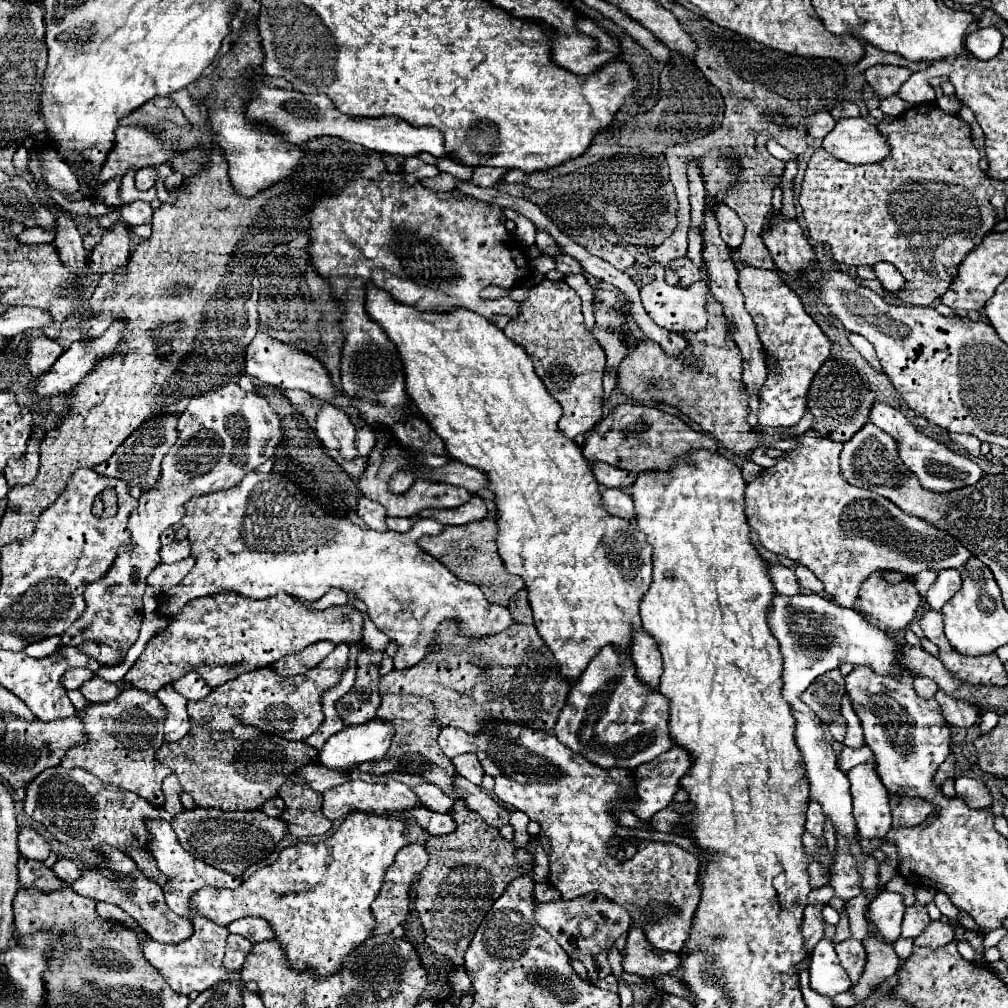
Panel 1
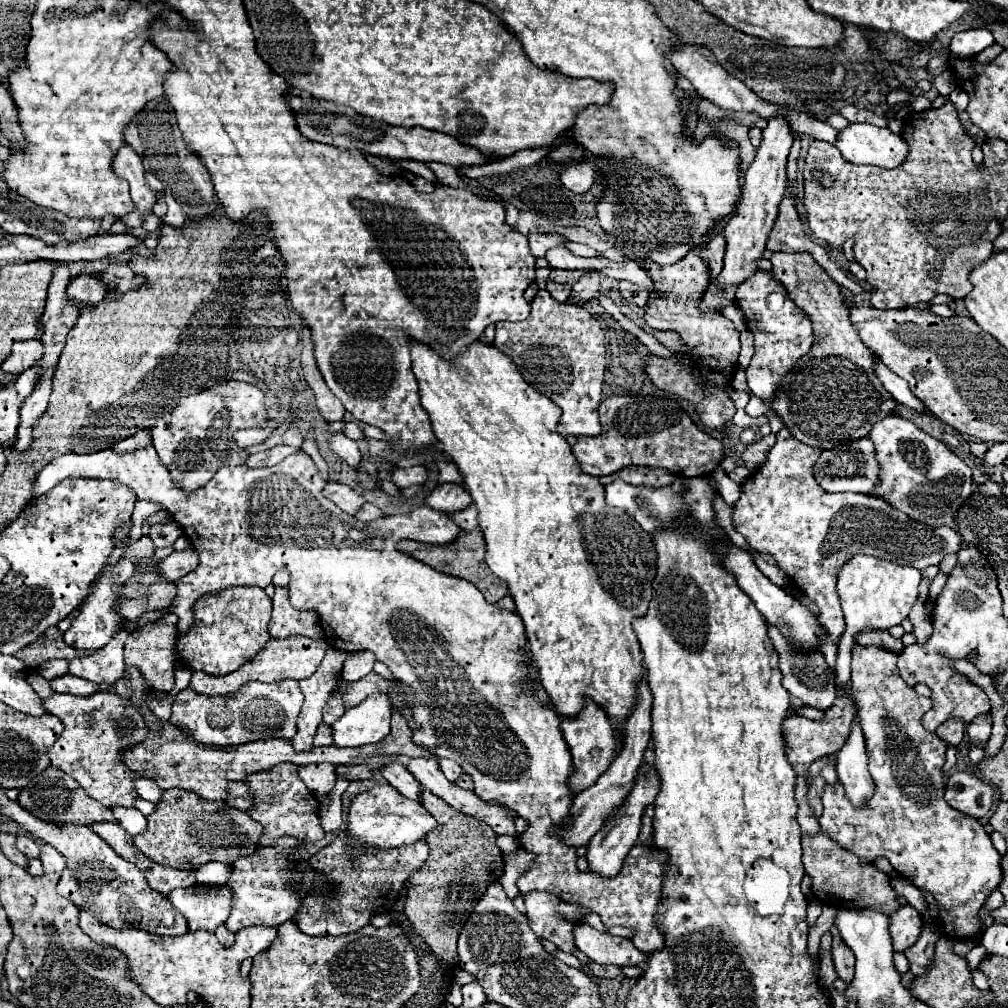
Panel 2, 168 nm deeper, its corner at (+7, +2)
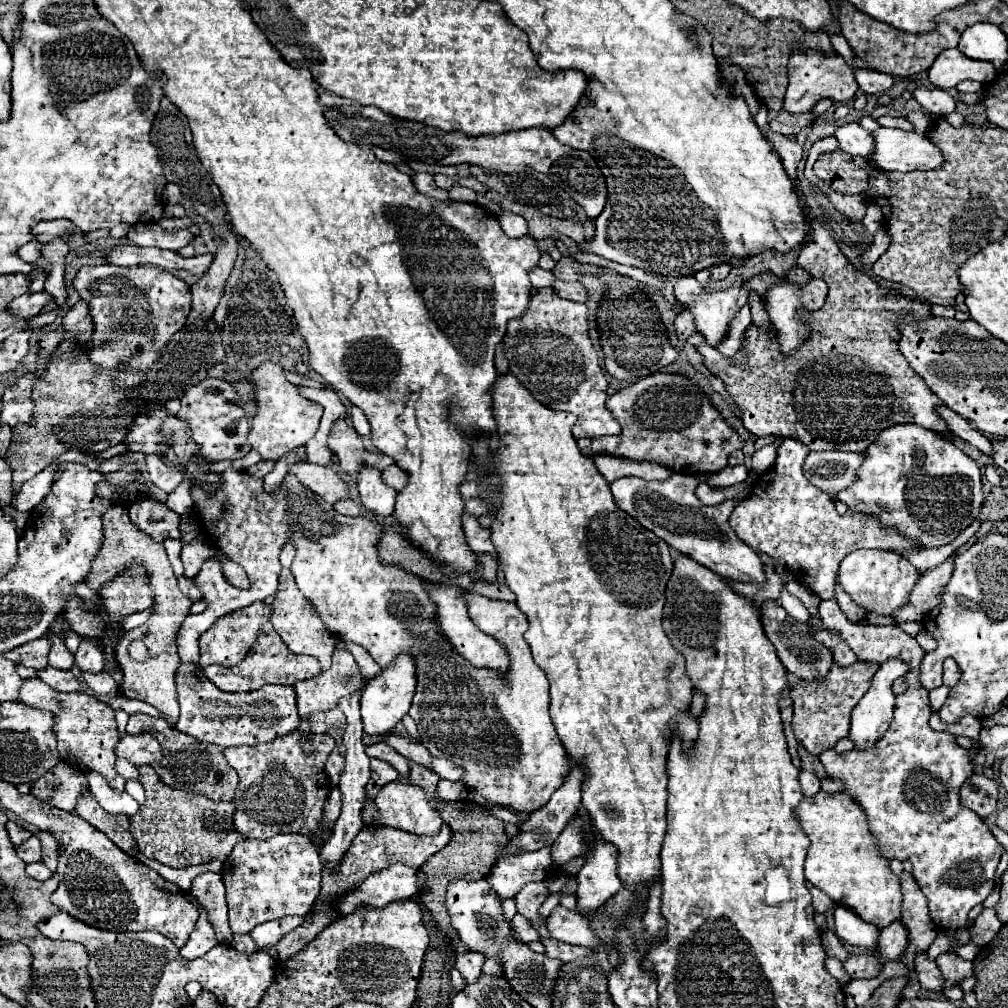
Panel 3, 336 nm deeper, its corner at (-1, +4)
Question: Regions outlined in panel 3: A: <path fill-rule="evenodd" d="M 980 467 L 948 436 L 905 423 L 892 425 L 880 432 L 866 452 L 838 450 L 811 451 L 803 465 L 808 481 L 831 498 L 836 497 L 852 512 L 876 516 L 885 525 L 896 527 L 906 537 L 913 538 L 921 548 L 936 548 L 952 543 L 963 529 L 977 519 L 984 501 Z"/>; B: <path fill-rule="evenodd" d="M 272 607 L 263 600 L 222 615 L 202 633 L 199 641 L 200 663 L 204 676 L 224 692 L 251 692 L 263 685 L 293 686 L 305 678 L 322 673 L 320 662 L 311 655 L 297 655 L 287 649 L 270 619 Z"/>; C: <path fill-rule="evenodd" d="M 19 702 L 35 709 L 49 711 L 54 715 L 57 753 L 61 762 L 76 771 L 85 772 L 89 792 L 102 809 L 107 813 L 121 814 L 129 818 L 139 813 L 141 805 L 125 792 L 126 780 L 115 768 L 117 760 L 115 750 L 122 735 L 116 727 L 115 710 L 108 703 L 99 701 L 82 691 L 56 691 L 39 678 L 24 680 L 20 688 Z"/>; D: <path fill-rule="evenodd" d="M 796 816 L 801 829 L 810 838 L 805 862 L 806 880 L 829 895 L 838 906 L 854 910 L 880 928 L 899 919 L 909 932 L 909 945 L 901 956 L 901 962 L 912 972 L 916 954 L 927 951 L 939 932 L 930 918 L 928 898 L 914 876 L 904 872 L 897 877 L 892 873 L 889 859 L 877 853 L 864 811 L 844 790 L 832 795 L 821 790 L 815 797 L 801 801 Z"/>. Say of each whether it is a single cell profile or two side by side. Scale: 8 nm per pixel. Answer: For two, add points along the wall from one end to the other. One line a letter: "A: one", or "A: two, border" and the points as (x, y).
A: two, border (865, 452), (865, 458), (856, 473), (856, 480), (837, 497)
B: two, border (269, 622), (261, 626), (254, 644), (242, 661), (234, 666), (214, 663), (202, 668)
C: two, border (84, 771), (97, 772), (112, 788), (118, 792), (124, 792)
D: two, border (899, 877), (902, 894), (899, 918)

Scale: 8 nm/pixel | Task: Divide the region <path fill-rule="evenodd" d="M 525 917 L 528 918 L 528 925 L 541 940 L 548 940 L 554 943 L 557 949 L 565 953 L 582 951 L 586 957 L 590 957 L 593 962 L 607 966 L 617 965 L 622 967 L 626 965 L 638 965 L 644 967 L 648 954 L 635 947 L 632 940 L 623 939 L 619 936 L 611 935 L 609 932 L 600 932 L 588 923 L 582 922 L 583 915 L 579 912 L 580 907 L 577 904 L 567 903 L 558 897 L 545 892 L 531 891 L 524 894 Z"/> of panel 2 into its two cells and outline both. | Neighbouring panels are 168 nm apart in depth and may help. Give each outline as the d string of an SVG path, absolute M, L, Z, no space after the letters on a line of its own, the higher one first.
M538 891L526 893L523 898L525 917L538 938L554 943L557 949L568 954L577 950L573 930L583 918L577 904L567 903L558 895Z
M576 923L573 930L573 941L578 951L582 951L593 962L607 966L638 965L644 967L648 954L635 947L632 940L600 932L588 923Z

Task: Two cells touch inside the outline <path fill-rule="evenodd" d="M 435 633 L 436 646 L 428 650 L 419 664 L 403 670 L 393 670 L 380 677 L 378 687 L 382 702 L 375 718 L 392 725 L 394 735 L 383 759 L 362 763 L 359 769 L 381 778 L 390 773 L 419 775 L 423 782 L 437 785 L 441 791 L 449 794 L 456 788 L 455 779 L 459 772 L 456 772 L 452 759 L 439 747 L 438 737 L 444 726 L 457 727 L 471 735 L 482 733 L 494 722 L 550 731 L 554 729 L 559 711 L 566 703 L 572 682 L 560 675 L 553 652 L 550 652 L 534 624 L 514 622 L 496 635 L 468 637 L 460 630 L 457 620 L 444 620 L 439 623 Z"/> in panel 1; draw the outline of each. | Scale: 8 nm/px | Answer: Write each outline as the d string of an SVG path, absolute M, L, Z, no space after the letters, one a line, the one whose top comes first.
M444 620L435 633L436 646L428 650L419 664L390 671L380 677L378 687L381 696L398 694L428 699L436 708L436 724L457 727L471 735L482 733L494 722L512 723L540 731L554 729L572 682L560 675L553 652L550 652L534 624L514 622L496 635L468 637L460 630L457 620Z
M398 694L383 695L375 718L393 726L394 735L391 746L383 759L362 763L359 767L360 771L373 773L381 778L387 777L390 773L410 773L419 775L423 782L437 785L445 794L455 790L455 779L458 778L459 772L456 772L452 759L445 755L439 747L438 737L444 726L436 724L435 715L435 705L423 697Z

